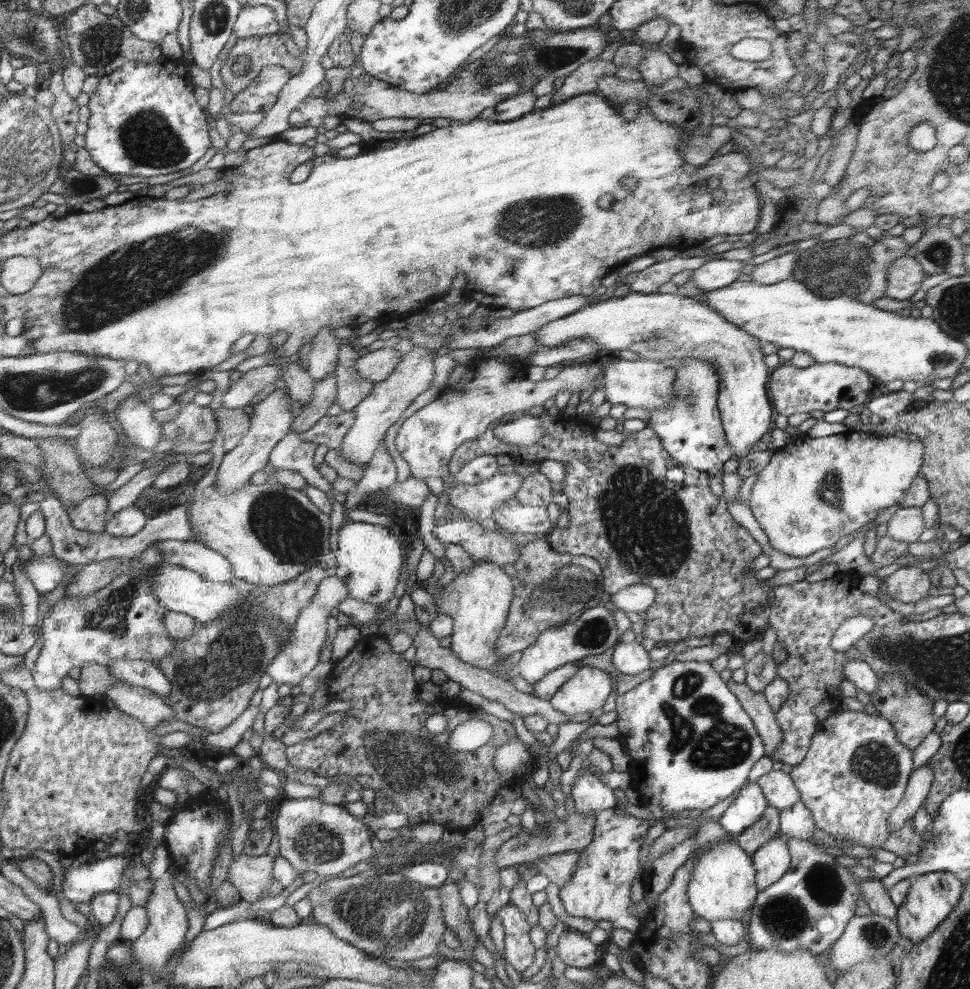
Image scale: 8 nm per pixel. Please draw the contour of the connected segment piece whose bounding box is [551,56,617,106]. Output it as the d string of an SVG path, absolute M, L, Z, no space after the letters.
M588 60L570 75L556 92L552 93L551 106L570 100L576 95L597 92L598 81L604 76L615 76L617 66L612 61Z

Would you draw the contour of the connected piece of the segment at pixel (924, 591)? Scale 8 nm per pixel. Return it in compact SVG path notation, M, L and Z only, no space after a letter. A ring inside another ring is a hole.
M902 567L885 578L887 592L900 602L918 602L928 597L930 575L918 567Z

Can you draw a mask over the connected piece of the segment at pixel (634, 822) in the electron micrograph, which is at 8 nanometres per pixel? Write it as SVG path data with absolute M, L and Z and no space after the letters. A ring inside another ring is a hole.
M616 808L595 813L596 822L592 830L592 842L582 851L578 852L579 859L577 869L571 879L562 884L559 897L563 902L563 908L571 916L576 918L590 918L590 920L610 920L613 928L625 928L630 932L638 934L640 923L634 916L628 914L628 906L632 904L630 900L630 888L634 878L638 876L643 863L642 846L647 840L647 833L650 827L647 821L636 818L630 813L618 814Z

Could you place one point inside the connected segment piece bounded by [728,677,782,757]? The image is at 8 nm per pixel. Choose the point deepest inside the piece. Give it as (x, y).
(755, 704)

